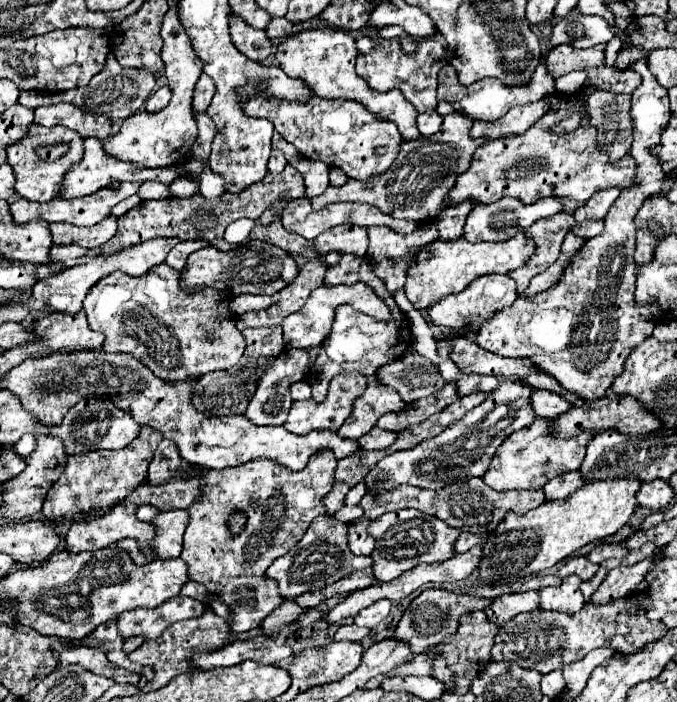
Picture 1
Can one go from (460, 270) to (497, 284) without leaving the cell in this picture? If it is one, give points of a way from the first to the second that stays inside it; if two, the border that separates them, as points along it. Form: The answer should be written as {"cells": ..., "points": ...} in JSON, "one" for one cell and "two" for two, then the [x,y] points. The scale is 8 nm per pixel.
{"cells":"two","points":[[427,310],[434,302],[440,301],[443,297],[461,293],[479,277],[490,274],[508,274]]}

